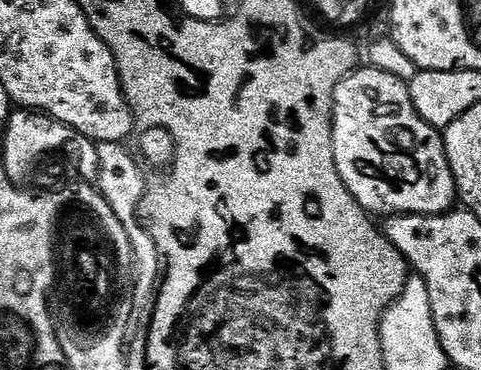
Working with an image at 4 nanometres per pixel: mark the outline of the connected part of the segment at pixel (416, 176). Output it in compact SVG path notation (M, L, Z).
M357 68L335 89L331 108L331 135L337 172L349 192L372 215L445 214L457 202L455 177L449 168L442 133L413 108L408 83L389 72Z

